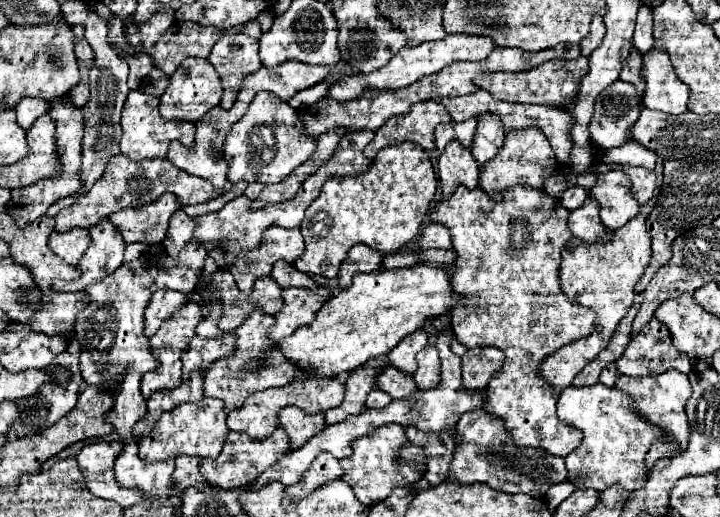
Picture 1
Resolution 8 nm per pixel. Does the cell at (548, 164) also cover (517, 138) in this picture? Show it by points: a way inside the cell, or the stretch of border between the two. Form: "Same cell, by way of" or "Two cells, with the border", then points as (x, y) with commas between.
Same cell, by way of (534, 135)

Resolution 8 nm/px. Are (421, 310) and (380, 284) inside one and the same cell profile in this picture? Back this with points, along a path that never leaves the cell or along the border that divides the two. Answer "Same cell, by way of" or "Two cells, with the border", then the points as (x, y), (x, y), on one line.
Same cell, by way of (398, 297)

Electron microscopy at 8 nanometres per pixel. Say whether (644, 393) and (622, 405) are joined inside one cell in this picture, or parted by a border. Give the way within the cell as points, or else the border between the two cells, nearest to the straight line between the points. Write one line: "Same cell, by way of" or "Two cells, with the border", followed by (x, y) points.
Two cells, with the border (615, 386), (624, 391), (625, 394), (631, 395), (640, 417), (665, 429), (667, 434), (670, 435), (669, 440), (655, 442), (647, 454)

